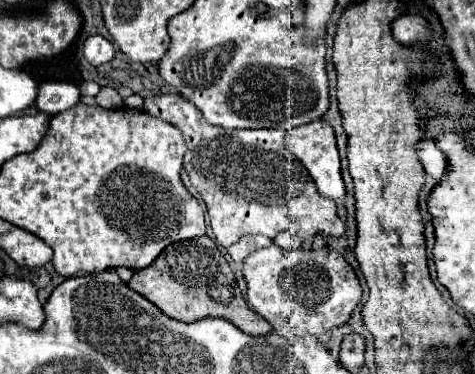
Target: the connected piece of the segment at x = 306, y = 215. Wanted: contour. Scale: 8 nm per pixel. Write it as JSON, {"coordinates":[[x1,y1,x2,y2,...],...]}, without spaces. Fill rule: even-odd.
{"coordinates":[[179,94,147,96,143,110,159,120,171,122,185,136,187,154,183,168,207,204,211,228,221,246,227,248,245,234,275,238,285,230,301,240,315,234,343,236,345,222,337,216,335,200,327,200,317,192,307,168,285,148,285,130,225,130,211,126,203,118,203,112],[233,176,237,180,231,180],[215,178,221,178,221,182],[231,182,237,184,233,192,221,188,221,184]]}

